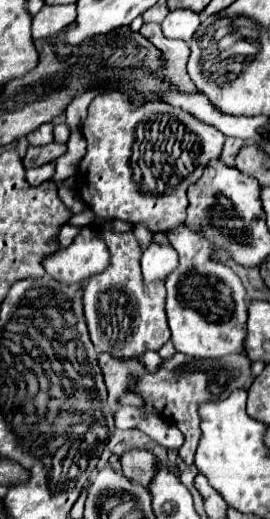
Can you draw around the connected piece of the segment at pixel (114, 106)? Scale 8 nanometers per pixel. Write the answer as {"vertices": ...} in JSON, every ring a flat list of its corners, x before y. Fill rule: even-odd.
{"vertices":[[109,91,95,97,89,105,89,117,83,123,81,131,87,139,87,153,81,159,77,173,79,193,83,201,97,217,121,219,131,225,143,223,153,233,167,233,173,231,173,227,181,227,185,223,187,189,201,177,211,159,219,159,225,143,225,135,221,135,221,131,199,121,191,113,163,101,153,101,143,107,131,107,129,99,121,91],[139,131,143,131,143,149,137,155,137,161,133,161,133,145,137,143]]}

